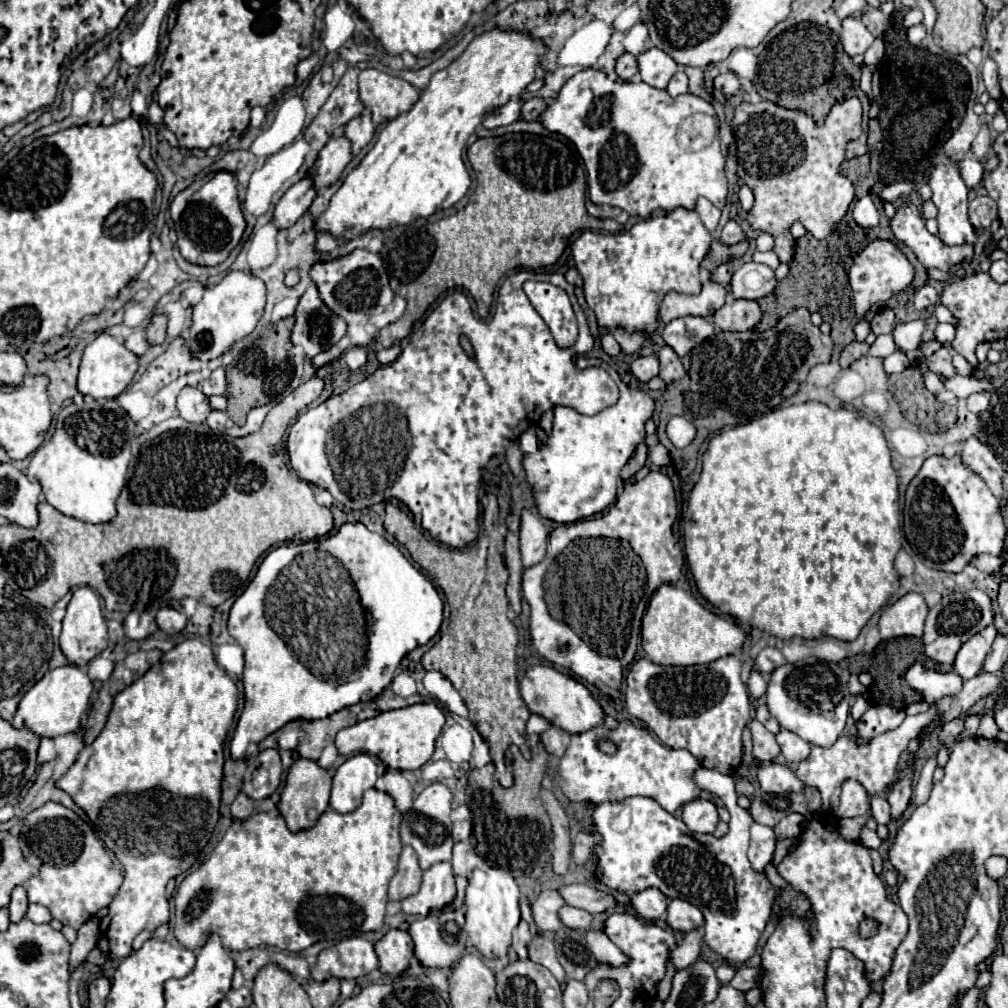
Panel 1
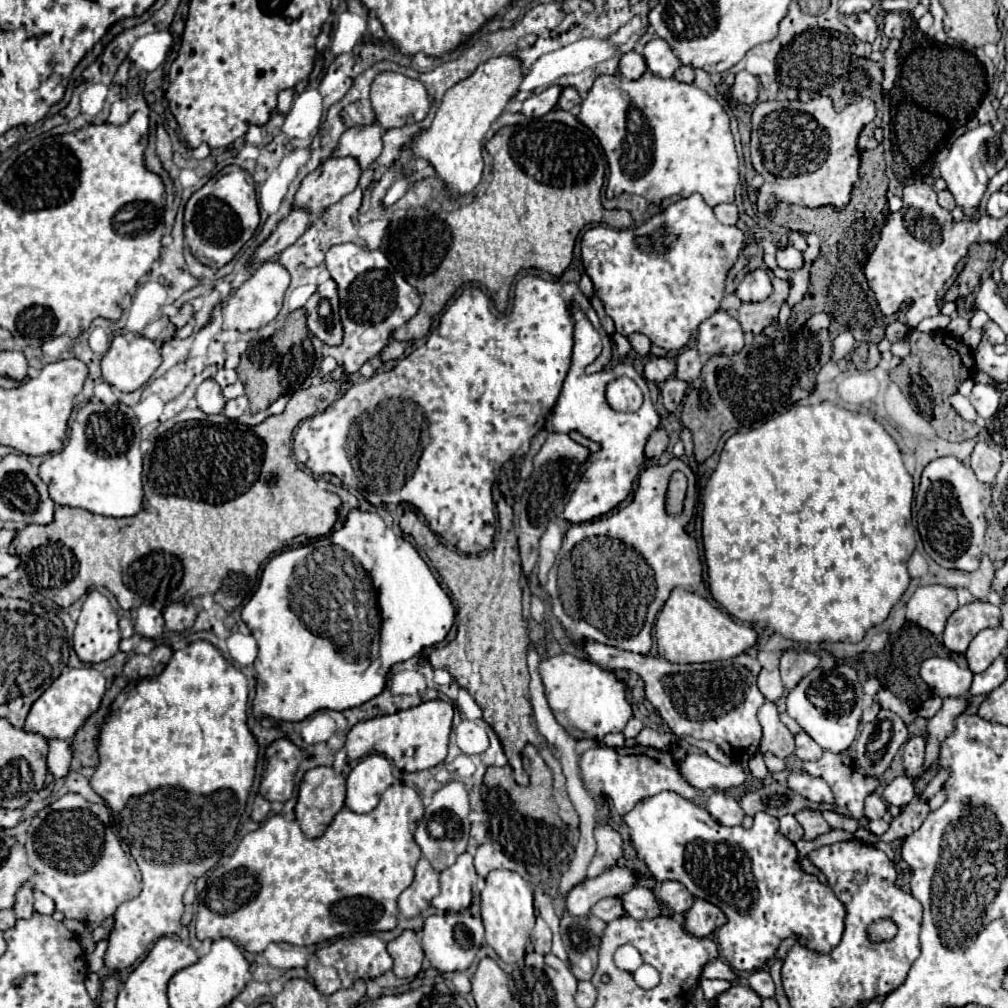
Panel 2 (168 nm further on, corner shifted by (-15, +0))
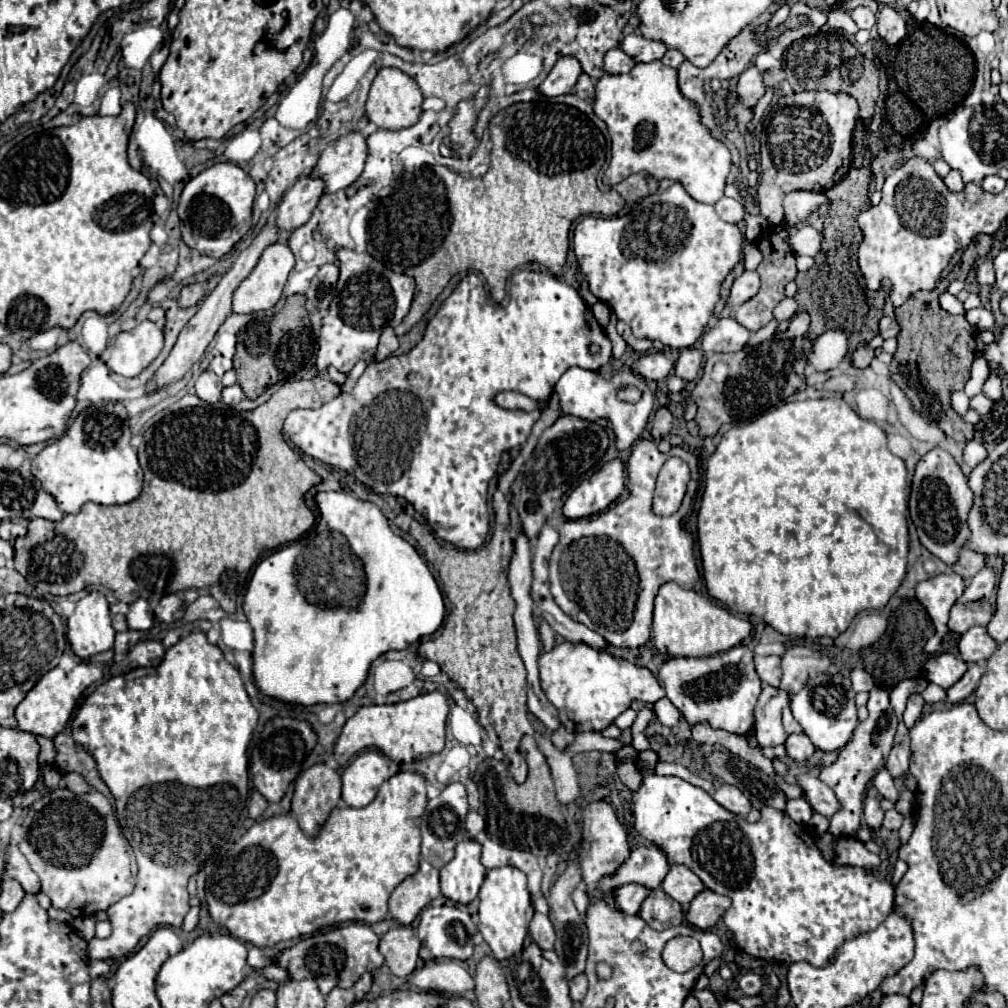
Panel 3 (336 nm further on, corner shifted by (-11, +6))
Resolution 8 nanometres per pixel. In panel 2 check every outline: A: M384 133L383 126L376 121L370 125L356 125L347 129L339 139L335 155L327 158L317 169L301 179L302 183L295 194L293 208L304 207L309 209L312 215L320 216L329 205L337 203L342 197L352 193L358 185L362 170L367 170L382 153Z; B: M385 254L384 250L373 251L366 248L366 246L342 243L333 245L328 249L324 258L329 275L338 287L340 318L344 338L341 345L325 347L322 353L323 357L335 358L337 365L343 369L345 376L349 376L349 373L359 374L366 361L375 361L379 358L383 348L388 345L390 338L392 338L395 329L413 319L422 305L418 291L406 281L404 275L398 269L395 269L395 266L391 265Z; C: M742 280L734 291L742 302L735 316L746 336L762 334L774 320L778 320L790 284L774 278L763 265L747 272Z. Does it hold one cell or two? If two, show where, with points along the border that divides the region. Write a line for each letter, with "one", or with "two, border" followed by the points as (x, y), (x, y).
A: two, border (335, 155), (351, 155), (362, 169)
B: one
C: two, border (773, 277), (771, 279), (772, 291), (763, 300), (742, 302)

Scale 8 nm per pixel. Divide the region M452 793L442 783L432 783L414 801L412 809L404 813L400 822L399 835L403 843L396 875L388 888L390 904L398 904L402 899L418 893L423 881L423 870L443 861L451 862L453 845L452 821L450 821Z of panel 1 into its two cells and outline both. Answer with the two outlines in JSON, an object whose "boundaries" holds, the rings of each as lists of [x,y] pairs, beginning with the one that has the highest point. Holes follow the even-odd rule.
{"boundaries":[[[[432,783],[432,787],[426,787],[416,797],[412,809],[404,813],[400,822],[399,835],[403,846],[409,845],[414,849],[422,870],[443,861],[451,862],[455,842],[452,840],[450,803],[452,803],[450,789],[446,785],[442,785],[442,783]]],[[[412,847],[402,848],[396,875],[392,877],[388,888],[390,904],[398,904],[402,899],[418,893],[423,881],[423,870]]]]}

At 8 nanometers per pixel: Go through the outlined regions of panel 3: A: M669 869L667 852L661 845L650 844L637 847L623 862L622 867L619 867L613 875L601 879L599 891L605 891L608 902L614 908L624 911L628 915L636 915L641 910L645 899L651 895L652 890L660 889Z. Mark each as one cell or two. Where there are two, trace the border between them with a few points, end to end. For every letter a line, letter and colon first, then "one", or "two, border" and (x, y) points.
A: two, border (651, 890), (639, 882), (629, 882), (615, 887), (606, 893)

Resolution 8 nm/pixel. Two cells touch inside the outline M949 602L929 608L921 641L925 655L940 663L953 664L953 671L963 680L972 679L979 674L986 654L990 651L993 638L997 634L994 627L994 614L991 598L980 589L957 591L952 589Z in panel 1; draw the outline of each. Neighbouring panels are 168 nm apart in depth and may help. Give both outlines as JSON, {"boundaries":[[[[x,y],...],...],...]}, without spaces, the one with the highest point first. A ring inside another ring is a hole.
{"boundaries":[[[[952,589],[948,599],[949,602],[946,604],[938,604],[929,608],[921,641],[927,657],[935,662],[937,661],[939,664],[946,663],[951,665],[954,663],[960,647],[970,637],[980,633],[988,625],[993,624],[995,613],[993,613],[991,598],[984,591],[980,591],[980,589],[963,592]]],[[[994,624],[988,625],[960,647],[953,663],[953,671],[958,673],[960,678],[972,679],[979,674],[986,654],[991,649],[995,634],[997,634],[997,629]]]]}

